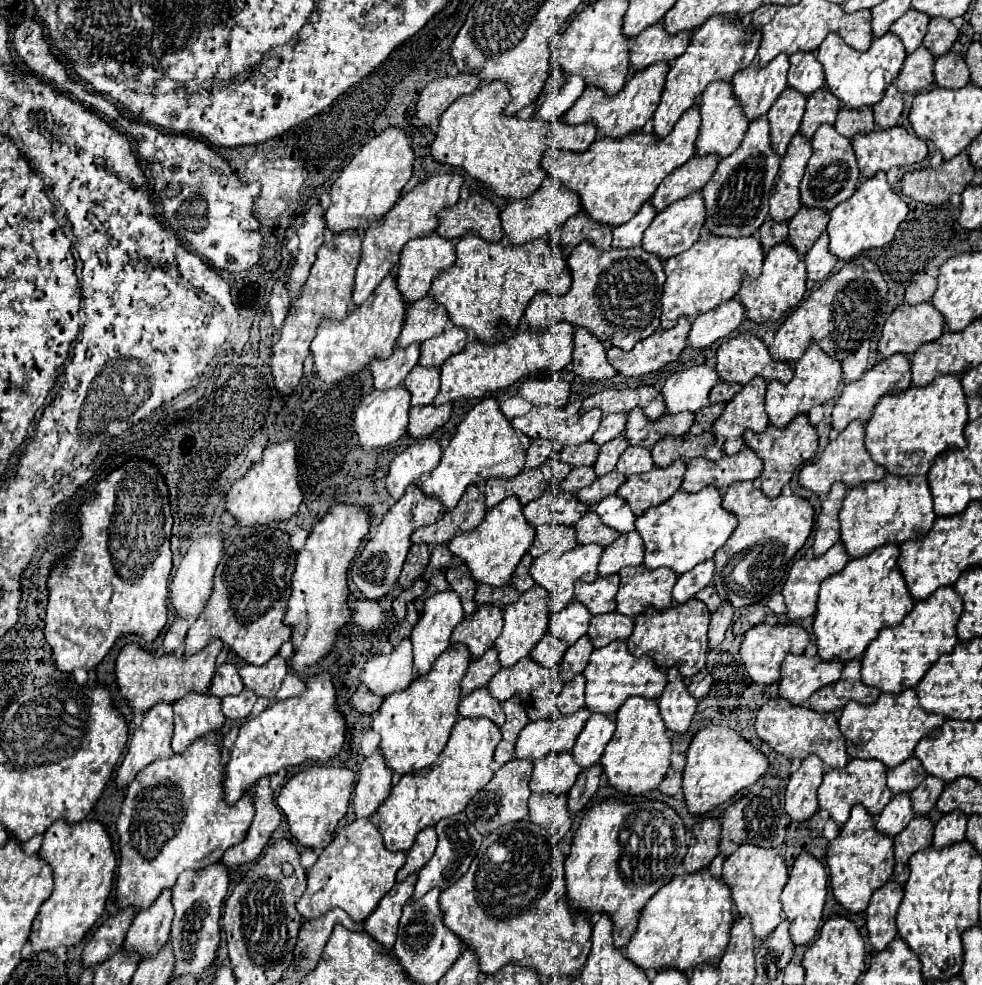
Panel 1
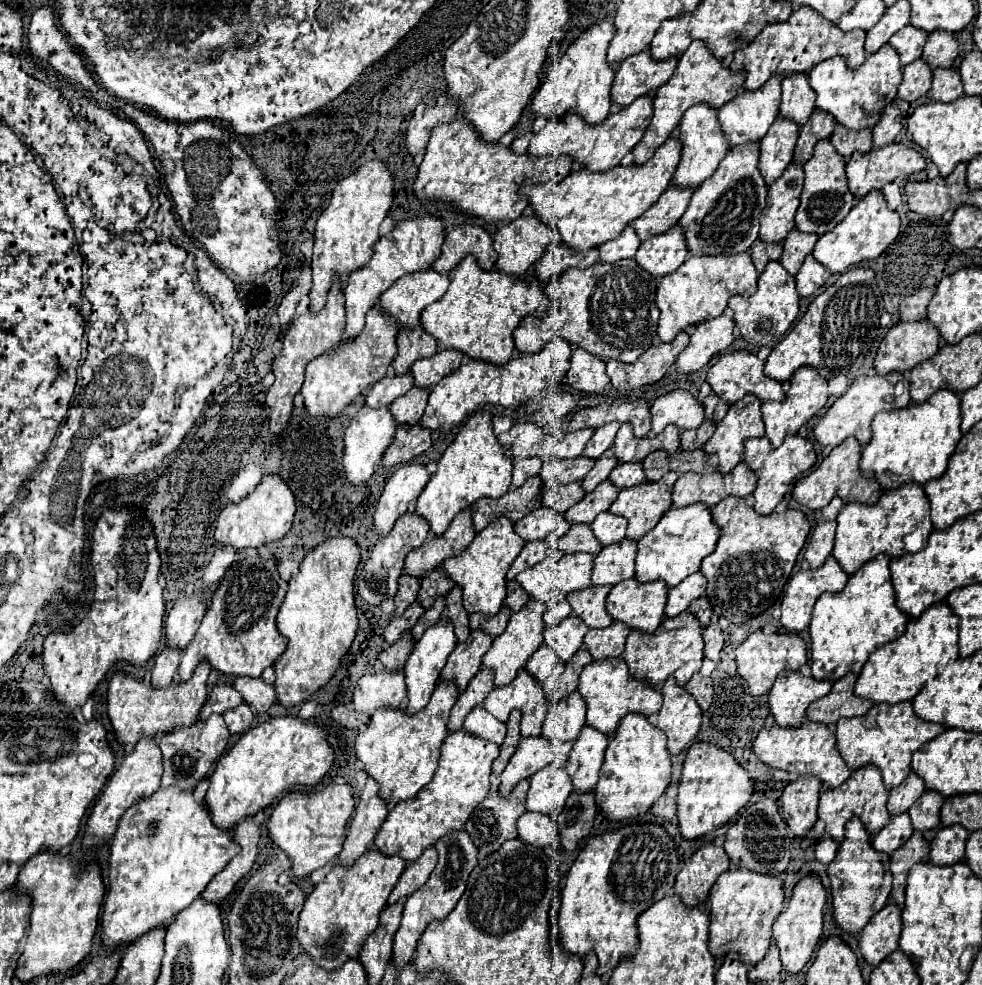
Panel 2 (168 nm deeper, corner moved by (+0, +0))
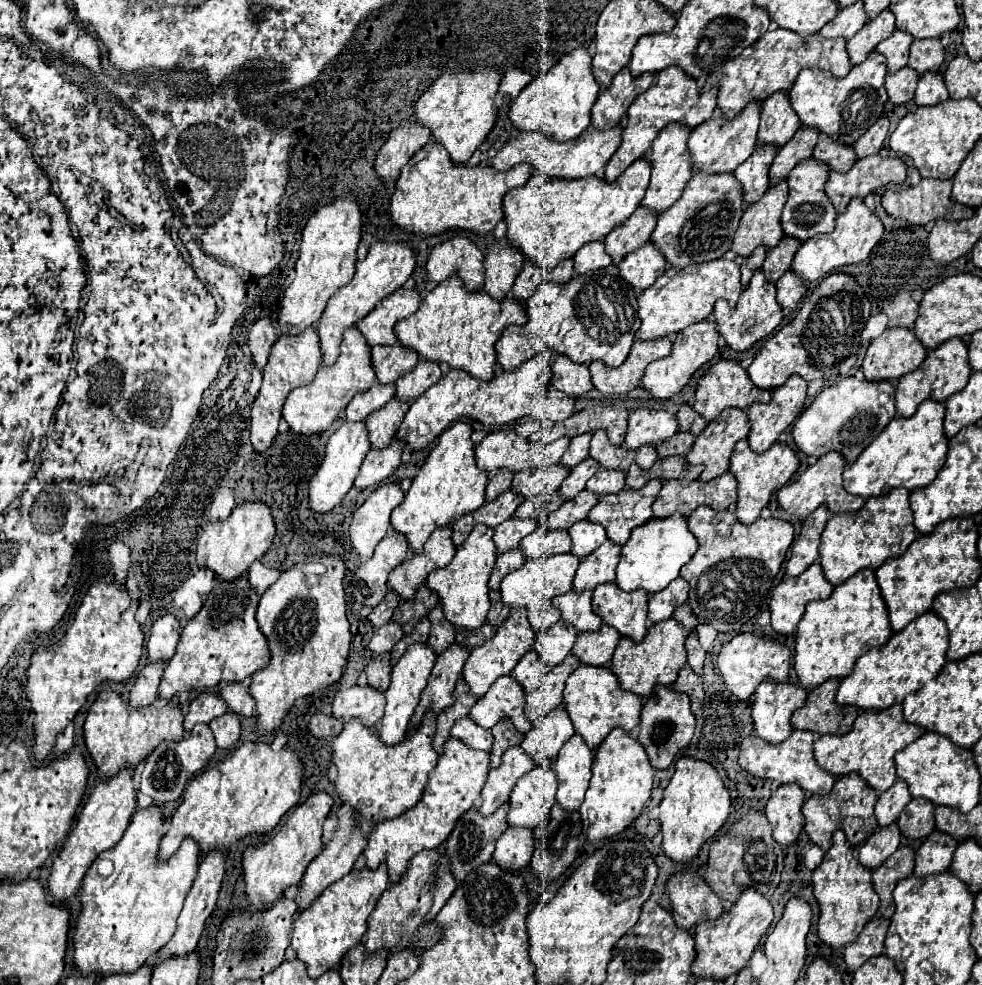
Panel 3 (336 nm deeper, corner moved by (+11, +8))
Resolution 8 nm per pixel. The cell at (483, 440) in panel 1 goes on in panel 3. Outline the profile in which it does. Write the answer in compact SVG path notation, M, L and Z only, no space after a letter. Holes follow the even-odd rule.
M455 422L439 436L437 446L431 450L419 474L415 476L409 492L405 494L405 500L391 514L391 528L405 536L415 554L421 554L423 544L435 528L449 526L459 516L475 512L485 504L487 474L475 464L471 432L473 430L467 422Z

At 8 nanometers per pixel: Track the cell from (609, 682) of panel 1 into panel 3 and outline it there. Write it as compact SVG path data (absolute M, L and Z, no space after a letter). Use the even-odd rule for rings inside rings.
M581 664L577 672L569 676L563 692L563 704L575 726L575 734L581 734L591 750L595 750L613 728L623 728L625 732L631 732L639 724L643 708L643 700L639 696L619 688L619 682L609 668L595 668L585 664Z

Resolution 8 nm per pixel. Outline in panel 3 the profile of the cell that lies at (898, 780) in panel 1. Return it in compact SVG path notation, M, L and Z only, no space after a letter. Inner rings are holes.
M897 780L887 792L879 794L877 806L875 806L875 818L879 828L885 828L893 822L897 822L897 816L903 812L905 804L909 804L909 790L905 788L903 780Z

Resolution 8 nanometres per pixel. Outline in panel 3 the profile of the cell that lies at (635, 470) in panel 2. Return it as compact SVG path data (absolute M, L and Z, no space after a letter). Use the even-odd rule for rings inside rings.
M599 470L589 482L587 490L597 496L617 494L625 488L625 472L621 470Z

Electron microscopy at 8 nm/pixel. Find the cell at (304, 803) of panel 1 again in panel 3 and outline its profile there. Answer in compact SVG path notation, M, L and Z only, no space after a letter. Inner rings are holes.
M317 792L307 798L307 802L291 808L283 822L271 832L265 844L257 844L245 850L243 854L243 880L245 880L245 894L249 906L253 910L267 910L271 904L293 884L301 880L307 866L313 858L317 858L323 850L323 822L329 816L333 800L325 792Z

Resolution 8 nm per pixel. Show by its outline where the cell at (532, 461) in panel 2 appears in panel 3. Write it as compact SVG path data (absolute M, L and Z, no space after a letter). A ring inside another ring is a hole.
M509 472L493 474L485 488L485 502L493 502L501 492L507 492L511 486L511 480L513 480L513 474L509 474Z

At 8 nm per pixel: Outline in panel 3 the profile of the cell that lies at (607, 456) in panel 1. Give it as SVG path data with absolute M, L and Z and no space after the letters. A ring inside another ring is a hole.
M587 458L581 464L577 464L577 468L571 468L569 476L563 480L559 488L561 500L573 500L581 490L585 490L587 480L597 472L599 472L599 464L593 462L593 458Z

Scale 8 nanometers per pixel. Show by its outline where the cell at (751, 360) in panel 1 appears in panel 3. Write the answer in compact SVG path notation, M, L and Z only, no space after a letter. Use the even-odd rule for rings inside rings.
M721 360L721 362L717 362L715 366L711 366L709 372L699 380L699 388L697 388L697 392L695 392L693 410L695 410L697 414L701 414L707 422L711 422L711 420L715 420L715 418L721 414L721 410L725 410L725 408L741 408L741 410L745 410L745 408L749 408L749 406L755 404L755 402L769 404L769 400L771 400L771 390L761 390L761 388L757 388L757 386L751 382L747 370L743 370L737 362L733 362L733 360Z

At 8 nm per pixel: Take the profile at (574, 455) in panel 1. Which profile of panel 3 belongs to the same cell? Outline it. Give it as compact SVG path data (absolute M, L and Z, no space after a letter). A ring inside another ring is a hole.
M561 464L537 468L537 470L525 470L513 478L511 492L521 494L523 498L537 496L537 494L551 494L561 486L567 474L569 470L565 470Z

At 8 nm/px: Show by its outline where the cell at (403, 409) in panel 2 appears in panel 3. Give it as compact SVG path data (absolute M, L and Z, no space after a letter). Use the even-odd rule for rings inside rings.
M393 398L389 404L385 404L381 408L381 412L377 410L373 416L369 416L365 426L369 428L369 442L371 442L373 450L385 448L393 440L395 432L399 430L401 422L407 414L407 408L409 408L407 402Z

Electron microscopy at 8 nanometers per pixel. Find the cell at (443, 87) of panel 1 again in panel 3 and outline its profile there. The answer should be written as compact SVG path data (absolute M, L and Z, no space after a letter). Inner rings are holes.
M413 120L407 122L405 126L399 126L389 136L389 140L381 146L381 150L375 158L375 172L377 172L377 178L381 180L381 184L389 186L391 182L395 182L401 174L401 168L429 140L431 140L429 128L423 128Z

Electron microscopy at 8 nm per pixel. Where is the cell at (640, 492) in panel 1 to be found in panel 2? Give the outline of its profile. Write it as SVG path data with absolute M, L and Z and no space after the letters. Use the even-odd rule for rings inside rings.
M668 472L658 482L642 482L636 488L622 488L610 512L628 518L626 538L640 540L658 524L662 514L672 506L672 488L678 472Z

